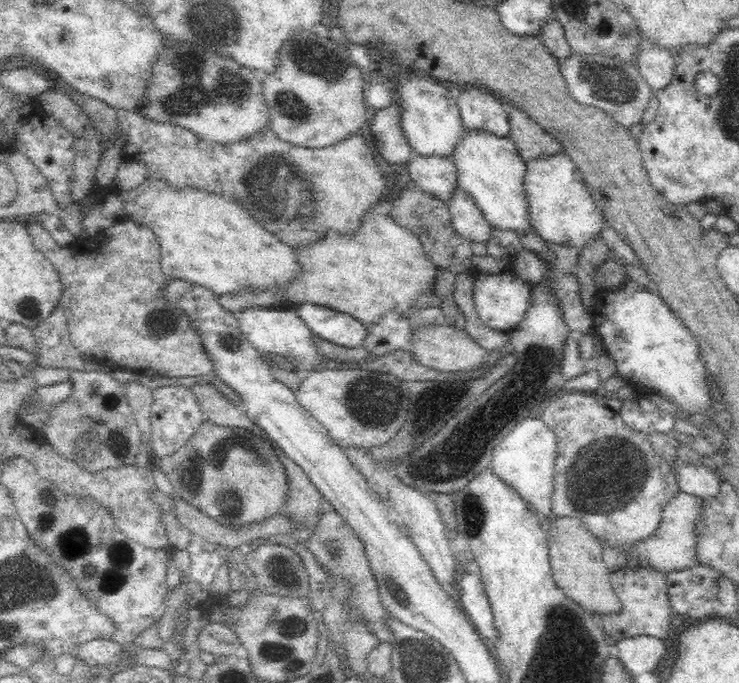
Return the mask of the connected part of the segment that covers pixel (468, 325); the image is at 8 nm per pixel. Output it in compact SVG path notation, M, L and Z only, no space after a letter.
M456 274L454 300L458 302L462 312L460 328L464 328L466 334L482 342L482 348L488 348L492 352L492 350L500 350L506 344L512 344L510 332L496 332L482 324L474 304L474 274Z

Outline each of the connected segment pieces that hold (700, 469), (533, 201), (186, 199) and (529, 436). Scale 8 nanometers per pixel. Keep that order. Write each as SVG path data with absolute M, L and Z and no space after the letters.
M674 460L674 462L670 462L670 466L676 474L676 484L682 492L688 492L688 494L700 496L700 498L710 498L710 496L720 494L722 478L718 478L706 466L686 464L684 460Z
M566 152L526 160L524 164L528 208L532 214L532 226L540 238L546 238L554 246L584 250L592 244L592 240L604 236L604 228L608 224L606 212L600 208L596 198L592 198L584 184L584 176L578 174L576 162Z
M144 180L142 186L128 194L120 194L120 198L126 202L126 210L120 214L122 222L144 224L156 234L158 244L162 248L164 274L168 274L172 280L188 280L204 288L210 288L210 292L214 292L216 296L226 296L244 288L284 288L288 286L288 280L292 280L302 270L298 250L292 250L284 242L276 240L276 236L260 228L244 208L240 208L234 200L228 200L224 196L208 196L208 192L200 190L176 192L174 186Z
M524 418L520 424L512 428L492 450L492 462L490 468L494 474L510 484L526 502L530 502L536 512L546 516L550 522L558 518L552 512L552 492L554 492L554 480L556 480L556 456L558 456L558 438L556 434L544 424L542 418Z

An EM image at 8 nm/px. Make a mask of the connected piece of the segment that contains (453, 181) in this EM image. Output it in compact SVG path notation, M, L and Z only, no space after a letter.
M414 154L408 164L410 164L408 180L414 180L420 192L438 198L440 202L450 202L456 196L460 180L450 158Z

